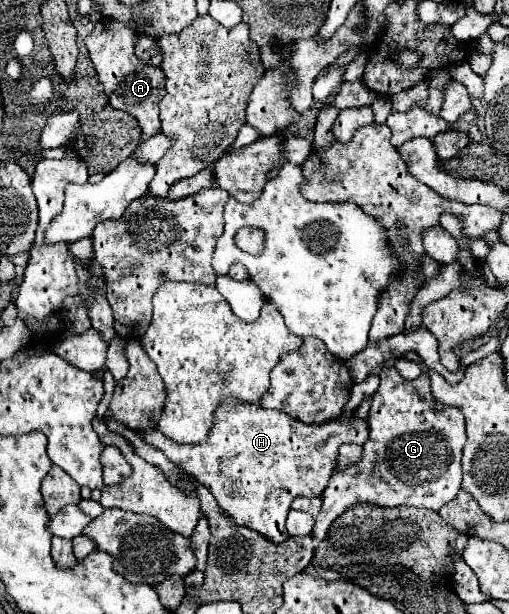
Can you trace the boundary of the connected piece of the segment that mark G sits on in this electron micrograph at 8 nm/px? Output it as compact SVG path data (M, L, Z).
M383 367L379 379L381 385L373 395L373 405L369 411L369 437L363 443L363 455L355 465L349 465L331 475L327 489L321 495L323 499L321 513L317 515L313 527L313 537L317 539L323 539L329 525L359 499L381 507L413 505L413 507L439 511L461 489L461 449L465 445L463 413L459 413L459 409L435 405L435 397L431 397L431 381L427 373L423 373L415 381L405 381L395 367Z

